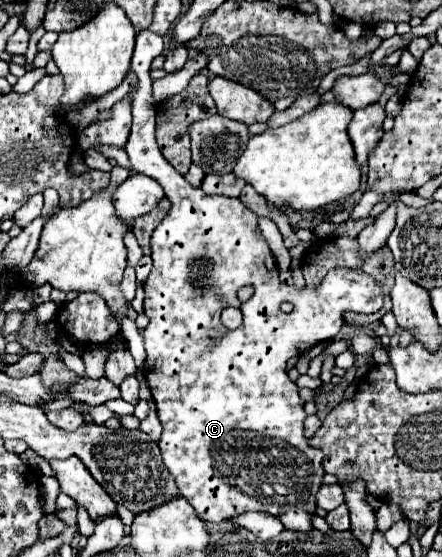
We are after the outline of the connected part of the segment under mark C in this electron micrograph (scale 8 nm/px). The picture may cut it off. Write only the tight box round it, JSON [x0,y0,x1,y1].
[126,29,382,531]

